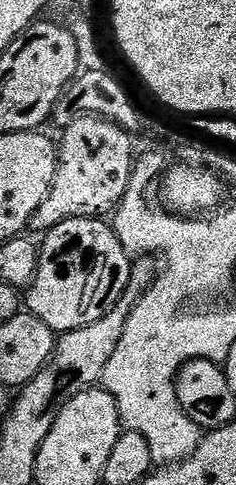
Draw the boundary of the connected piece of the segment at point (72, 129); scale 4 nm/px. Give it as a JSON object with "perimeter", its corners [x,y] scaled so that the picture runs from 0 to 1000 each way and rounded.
{"perimeter":[[[373,235],[271,262],[263,276],[275,278],[250,285],[225,386],[123,456],[123,474],[140,478],[199,478],[305,449],[441,452],[492,433],[547,386],[572,332],[572,285],[521,262]]]}

